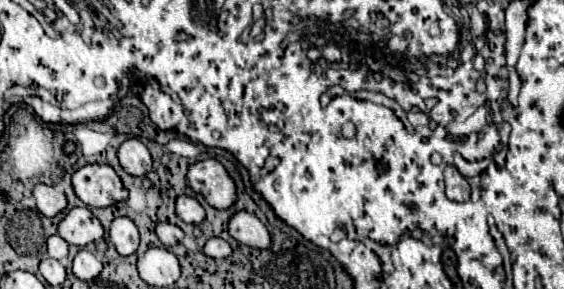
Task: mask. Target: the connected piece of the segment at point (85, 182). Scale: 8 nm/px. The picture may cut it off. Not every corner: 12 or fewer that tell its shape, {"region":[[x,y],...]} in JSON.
{"region":[[108,164],[74,172],[76,196],[90,208],[128,200]]}

